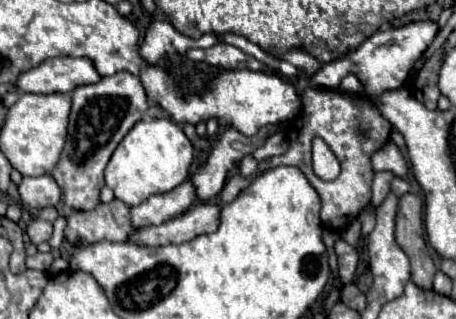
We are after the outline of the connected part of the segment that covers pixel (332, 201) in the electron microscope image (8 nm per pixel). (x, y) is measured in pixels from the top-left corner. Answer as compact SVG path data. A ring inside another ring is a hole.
M306 88L302 94L302 112L286 130L288 150L280 156L262 160L256 174L262 174L276 166L300 168L322 200L320 218L322 218L324 228L342 232L360 214L360 210L370 202L370 186L372 186L372 178L374 178L374 168L370 164L370 156L388 142L390 130L392 130L392 124L364 96L348 96L340 90L330 90L330 88ZM360 130L368 130L368 134L360 136L358 134ZM314 136L320 136L332 148L336 158L340 160L342 172L336 180L324 182L312 172L310 148L312 148Z

